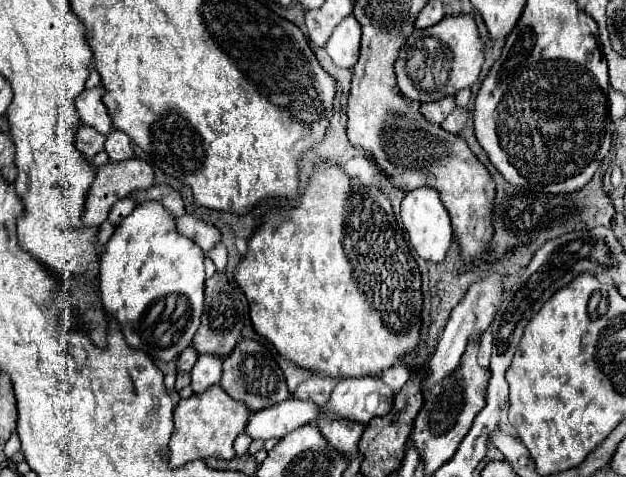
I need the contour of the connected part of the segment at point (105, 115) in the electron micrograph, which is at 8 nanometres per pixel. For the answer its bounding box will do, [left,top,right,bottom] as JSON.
[75,85,113,135]

